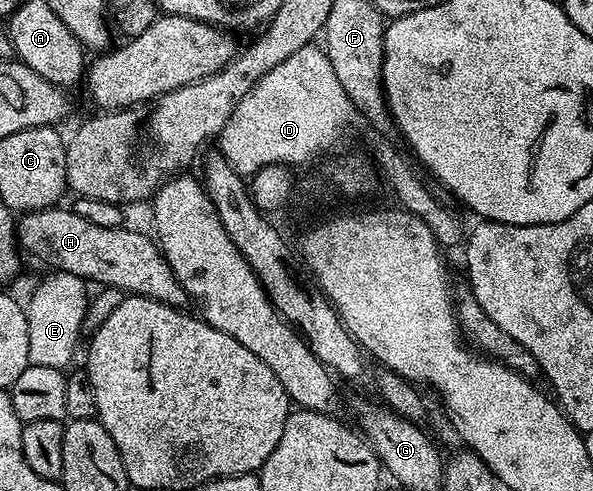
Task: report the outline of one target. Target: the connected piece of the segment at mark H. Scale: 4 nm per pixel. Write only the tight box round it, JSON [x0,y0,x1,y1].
[17,208,189,307]

